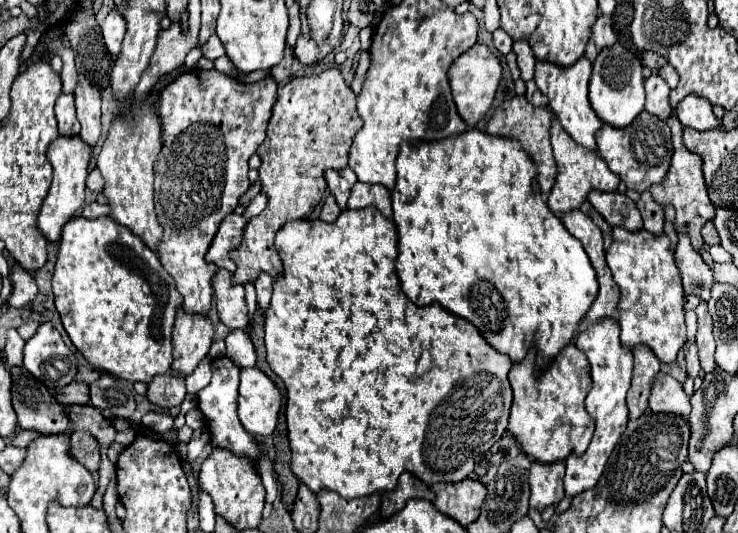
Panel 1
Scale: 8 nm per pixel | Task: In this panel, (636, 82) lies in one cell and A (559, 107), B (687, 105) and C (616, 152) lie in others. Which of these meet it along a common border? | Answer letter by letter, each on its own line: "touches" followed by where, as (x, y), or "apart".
A: touches (588, 99)
B: apart
C: touches (626, 125)

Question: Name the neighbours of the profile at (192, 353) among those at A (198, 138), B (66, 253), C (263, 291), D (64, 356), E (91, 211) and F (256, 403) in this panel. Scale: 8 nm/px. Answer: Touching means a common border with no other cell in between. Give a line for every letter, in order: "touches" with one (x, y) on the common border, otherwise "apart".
A: touches (194, 313)
B: touches (171, 338)
C: apart
D: apart
E: apart
F: apart

